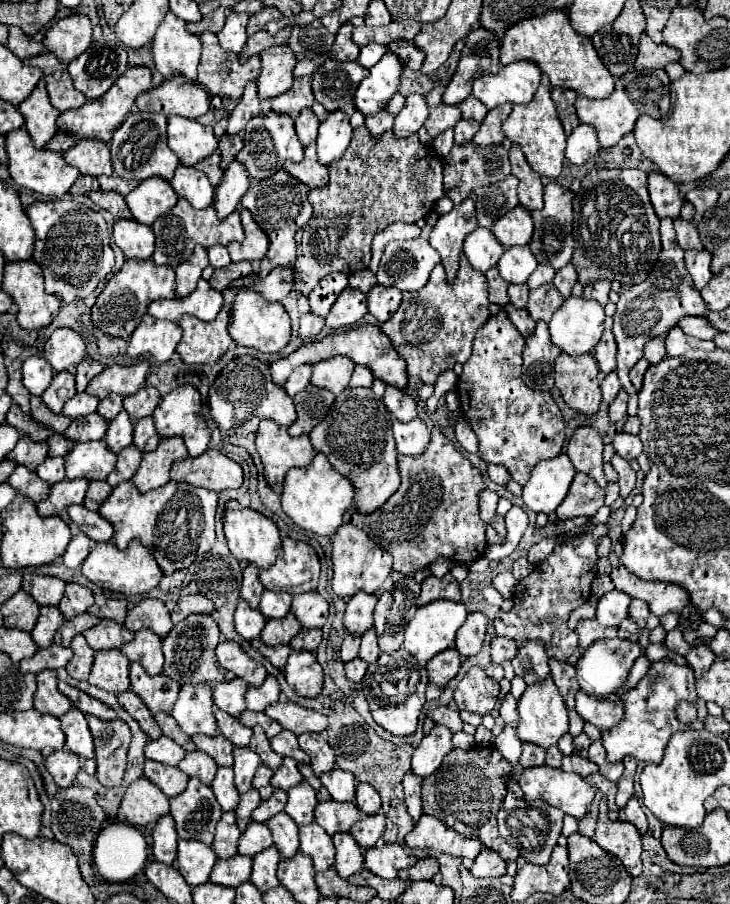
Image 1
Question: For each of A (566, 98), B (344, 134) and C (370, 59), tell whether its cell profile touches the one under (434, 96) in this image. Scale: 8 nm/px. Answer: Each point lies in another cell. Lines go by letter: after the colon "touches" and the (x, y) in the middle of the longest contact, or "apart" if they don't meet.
A: apart
B: apart
C: apart

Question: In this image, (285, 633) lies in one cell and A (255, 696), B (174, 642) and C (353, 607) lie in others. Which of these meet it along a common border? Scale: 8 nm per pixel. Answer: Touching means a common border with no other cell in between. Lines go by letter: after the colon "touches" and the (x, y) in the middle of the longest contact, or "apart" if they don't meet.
A: apart
B: apart
C: apart

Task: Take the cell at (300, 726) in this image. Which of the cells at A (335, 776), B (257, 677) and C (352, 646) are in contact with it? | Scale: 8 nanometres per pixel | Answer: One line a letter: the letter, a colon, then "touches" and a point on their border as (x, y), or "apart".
A: apart
B: apart
C: apart

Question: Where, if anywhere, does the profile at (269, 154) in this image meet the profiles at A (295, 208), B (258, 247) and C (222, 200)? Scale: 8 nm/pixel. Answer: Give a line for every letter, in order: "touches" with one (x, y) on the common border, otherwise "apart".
A: touches (267, 177)
B: apart
C: touches (246, 168)

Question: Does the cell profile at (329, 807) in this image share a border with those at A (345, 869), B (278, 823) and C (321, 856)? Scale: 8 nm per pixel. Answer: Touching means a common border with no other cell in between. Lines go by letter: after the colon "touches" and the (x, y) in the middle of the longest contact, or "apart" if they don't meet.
A: touches (340, 832)
B: apart
C: touches (322, 827)

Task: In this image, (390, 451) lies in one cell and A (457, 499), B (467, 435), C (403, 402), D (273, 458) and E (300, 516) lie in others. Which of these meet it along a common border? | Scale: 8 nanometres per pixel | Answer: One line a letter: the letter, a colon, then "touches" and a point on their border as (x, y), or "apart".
A: touches (388, 497)
B: apart
C: touches (387, 409)
D: touches (311, 443)
E: touches (340, 473)

